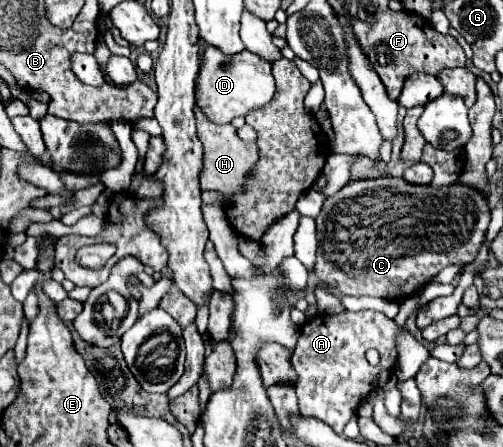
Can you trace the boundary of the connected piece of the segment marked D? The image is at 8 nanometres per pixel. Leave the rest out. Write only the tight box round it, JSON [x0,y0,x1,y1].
[196,46,274,124]

